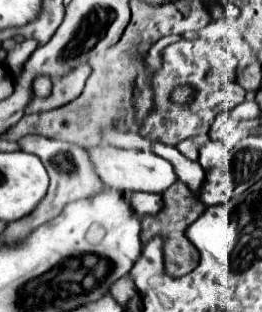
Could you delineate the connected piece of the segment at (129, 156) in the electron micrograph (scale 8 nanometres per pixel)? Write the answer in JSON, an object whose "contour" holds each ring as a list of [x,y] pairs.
{"contour":[[[97,145],[87,149],[93,169],[103,185],[119,189],[119,191],[149,191],[149,193],[163,193],[169,185],[177,181],[177,175],[169,161],[161,159],[151,151],[139,149],[119,149],[109,145]]]}

